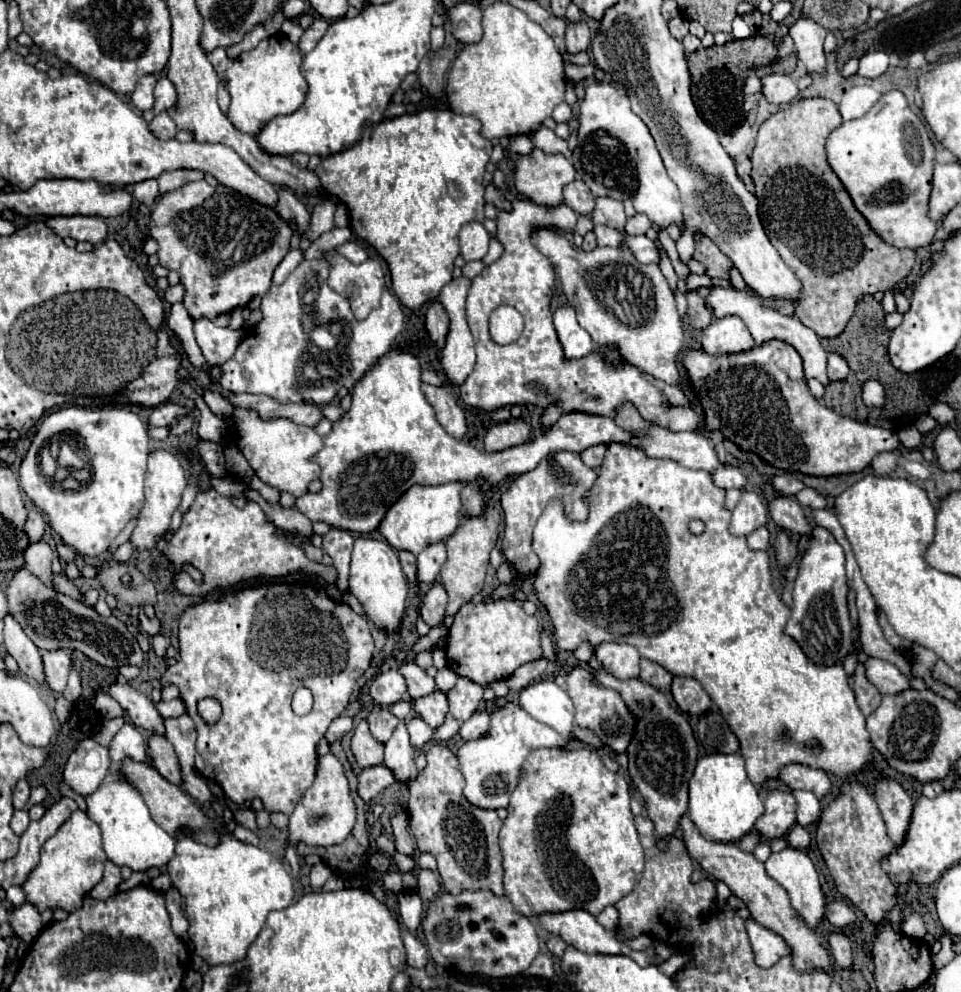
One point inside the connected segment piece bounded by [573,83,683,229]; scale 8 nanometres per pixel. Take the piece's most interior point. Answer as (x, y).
(616, 156)

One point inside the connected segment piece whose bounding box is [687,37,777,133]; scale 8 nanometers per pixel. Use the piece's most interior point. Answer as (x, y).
(718, 73)

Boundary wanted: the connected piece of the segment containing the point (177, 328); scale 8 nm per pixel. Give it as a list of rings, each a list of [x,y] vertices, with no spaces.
[[[175,303],[171,305],[169,309],[169,315],[167,315],[167,327],[175,333],[175,337],[181,341],[181,347],[189,359],[189,363],[195,367],[195,369],[203,369],[203,371],[211,371],[213,365],[209,365],[195,341],[195,335],[193,335],[193,321],[191,317],[187,315],[185,307],[181,303]]]

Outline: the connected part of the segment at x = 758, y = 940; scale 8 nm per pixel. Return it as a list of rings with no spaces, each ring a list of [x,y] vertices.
[[[749,919],[745,923],[745,927],[747,927],[747,933],[749,933],[749,943],[753,947],[755,963],[759,967],[773,967],[781,957],[791,953],[791,947],[775,931],[755,923],[753,919]]]

